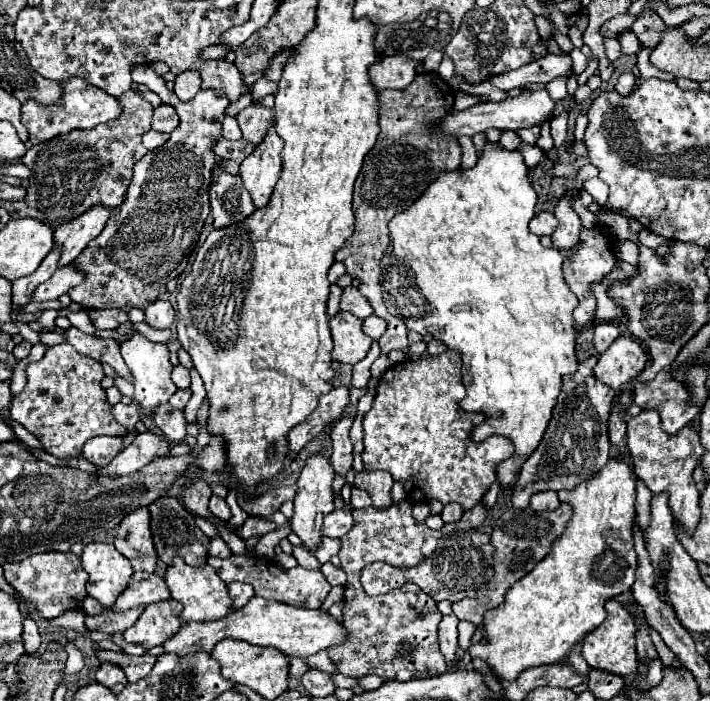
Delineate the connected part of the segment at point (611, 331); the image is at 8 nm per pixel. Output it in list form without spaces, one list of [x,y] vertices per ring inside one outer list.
[[[599,323],[595,327],[593,349],[597,349],[597,353],[603,353],[619,335],[621,335],[621,329],[615,323]]]

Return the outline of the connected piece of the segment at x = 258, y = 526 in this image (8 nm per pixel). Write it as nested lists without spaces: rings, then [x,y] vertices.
[[[247,517],[247,521],[243,523],[243,527],[239,529],[239,537],[241,539],[249,539],[249,537],[263,537],[269,531],[275,531],[277,525],[265,517]]]

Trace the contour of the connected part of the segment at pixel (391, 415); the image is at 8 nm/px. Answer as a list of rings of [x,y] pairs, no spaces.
[[[445,351],[441,355],[435,355],[435,357],[421,357],[421,359],[405,359],[405,363],[397,363],[393,367],[389,367],[381,379],[379,379],[379,385],[377,385],[377,393],[375,393],[375,399],[373,399],[373,407],[369,413],[365,413],[363,417],[363,431],[365,431],[365,449],[363,449],[363,463],[365,463],[365,471],[389,471],[393,475],[393,481],[401,483],[403,489],[407,491],[407,495],[413,499],[413,501],[441,501],[443,505],[449,505],[449,503],[459,503],[465,511],[469,511],[473,505],[477,505],[483,495],[487,493],[489,485],[497,479],[495,475],[495,469],[501,461],[505,461],[505,457],[511,457],[513,455],[513,443],[509,441],[509,437],[487,437],[485,441],[481,443],[475,443],[473,441],[473,429],[485,421],[481,413],[469,413],[469,411],[461,411],[459,407],[459,401],[465,397],[465,387],[461,383],[461,357],[459,353],[453,353],[453,351]]]

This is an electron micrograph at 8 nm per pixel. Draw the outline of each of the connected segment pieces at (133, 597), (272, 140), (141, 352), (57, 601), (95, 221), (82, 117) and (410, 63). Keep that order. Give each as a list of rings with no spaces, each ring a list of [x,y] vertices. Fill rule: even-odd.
[[[133,573],[129,585],[123,589],[121,597],[117,597],[111,611],[127,611],[139,605],[165,601],[169,597],[171,595],[165,581],[155,573]]]
[[[271,125],[261,145],[257,145],[255,151],[241,161],[241,179],[245,189],[251,193],[255,207],[267,205],[273,193],[273,187],[281,173],[281,149],[283,141]]]
[[[135,333],[129,341],[125,341],[121,345],[121,355],[123,361],[127,363],[131,377],[133,377],[133,385],[135,385],[135,395],[133,401],[129,405],[117,403],[113,405],[113,417],[117,423],[125,425],[125,433],[135,433],[137,423],[143,423],[143,417],[153,417],[155,409],[163,403],[167,403],[171,399],[171,395],[177,391],[175,383],[171,381],[171,361],[169,361],[169,349],[165,343],[153,343],[149,341],[145,335]],[[139,409],[143,409],[143,415],[139,415]]]
[[[67,551],[67,553],[39,553],[33,557],[27,557],[25,561],[19,561],[19,563],[5,563],[3,575],[5,575],[7,583],[17,593],[21,593],[25,597],[25,601],[35,605],[35,609],[47,619],[57,617],[67,609],[81,607],[81,601],[87,595],[85,593],[87,575],[81,569],[79,557],[71,551]]]
[[[93,205],[93,209],[77,217],[77,221],[67,221],[55,229],[55,245],[63,245],[59,267],[69,265],[87,247],[87,243],[103,231],[111,213],[113,209],[105,209],[105,205]]]
[[[83,79],[65,81],[65,83],[61,83],[61,87],[63,87],[63,97],[61,97],[61,101],[57,105],[43,107],[43,105],[37,105],[35,101],[27,101],[23,105],[23,109],[21,109],[21,123],[27,127],[29,141],[33,145],[49,141],[51,137],[57,137],[57,135],[65,135],[65,133],[69,133],[73,129],[97,127],[97,125],[101,125],[105,121],[115,119],[121,113],[121,103],[119,103],[117,97],[97,89],[95,85],[89,85]]]
[[[405,55],[381,57],[367,69],[367,73],[377,91],[379,89],[405,89],[417,73],[415,65],[417,61]]]

